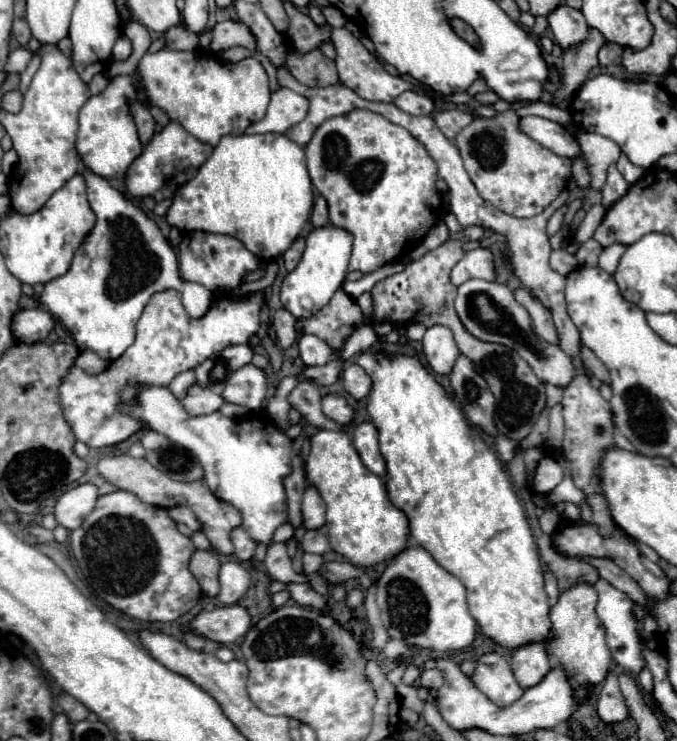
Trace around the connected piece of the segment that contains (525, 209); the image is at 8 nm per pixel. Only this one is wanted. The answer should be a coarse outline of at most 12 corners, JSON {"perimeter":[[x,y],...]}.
{"perimeter":[[513,109],[473,119],[455,145],[479,195],[541,213],[571,161],[519,129]]}

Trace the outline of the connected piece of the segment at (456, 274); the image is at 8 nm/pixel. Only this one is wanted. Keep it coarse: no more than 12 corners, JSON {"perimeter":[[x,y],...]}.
{"perimeter":[[491,249],[467,251],[451,271],[457,287],[475,277],[495,281]]}

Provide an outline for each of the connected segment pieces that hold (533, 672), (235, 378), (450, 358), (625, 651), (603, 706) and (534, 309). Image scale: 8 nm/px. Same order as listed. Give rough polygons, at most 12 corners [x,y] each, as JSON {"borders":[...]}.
{"borders":[[[529,643],[511,657],[517,683],[537,685],[551,671],[545,645]],[[249,363],[229,377],[227,403],[261,409],[265,373]],[[443,325],[425,331],[423,353],[433,373],[449,377],[459,357]],[[605,579],[595,583],[597,615],[613,659],[645,667],[633,601]],[[617,675],[603,683],[597,713],[605,723],[629,715],[619,691]],[[527,289],[515,299],[529,311],[535,333],[557,345],[551,313]]]}

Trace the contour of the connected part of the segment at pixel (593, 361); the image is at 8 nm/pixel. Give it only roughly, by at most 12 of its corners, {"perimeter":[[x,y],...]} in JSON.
{"perimeter":[[581,345],[581,363],[599,381],[609,383],[609,371],[591,349]]}

